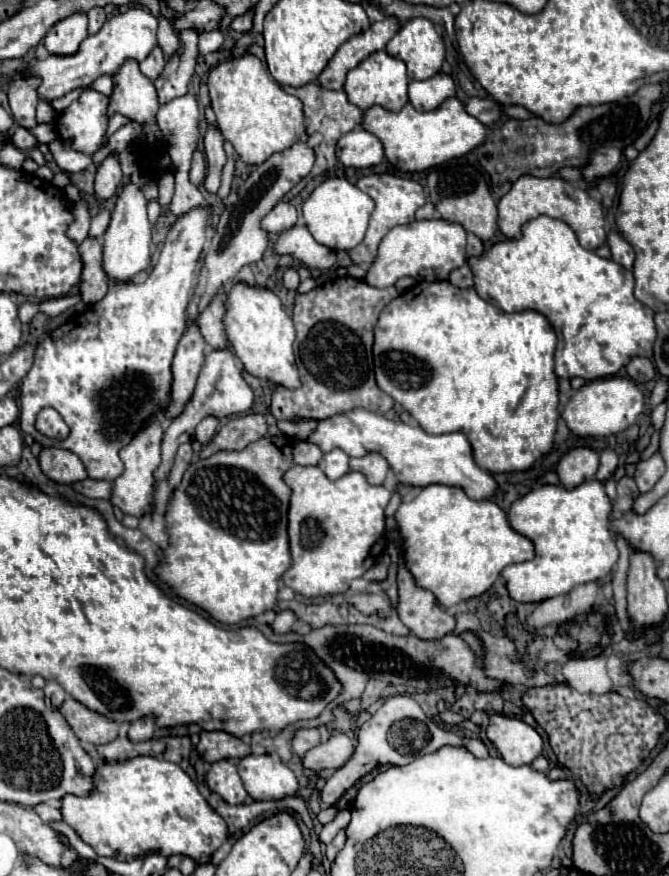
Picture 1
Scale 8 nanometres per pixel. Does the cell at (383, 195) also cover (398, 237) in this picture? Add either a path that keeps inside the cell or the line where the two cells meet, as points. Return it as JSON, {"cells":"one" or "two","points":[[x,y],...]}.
{"cells":"two","points":[[367,268],[370,268],[376,260],[380,243],[386,236],[386,233],[389,233],[390,229],[393,229],[396,225],[405,225],[415,220]]}

